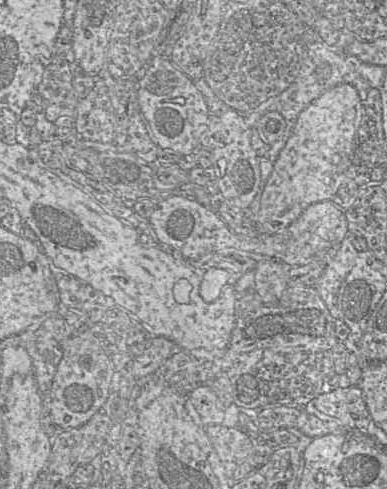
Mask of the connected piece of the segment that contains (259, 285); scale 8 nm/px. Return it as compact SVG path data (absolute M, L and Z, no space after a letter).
M264 257L254 269L253 290L263 303L274 304L283 295L288 284L288 267L282 262Z

